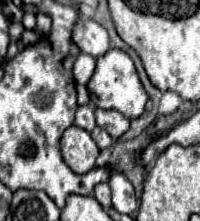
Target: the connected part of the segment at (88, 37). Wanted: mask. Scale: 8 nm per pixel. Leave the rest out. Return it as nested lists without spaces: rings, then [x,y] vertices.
[[[79,20],[73,30],[73,40],[81,48],[81,52],[91,54],[95,58],[103,56],[109,50],[109,34],[95,20]]]

